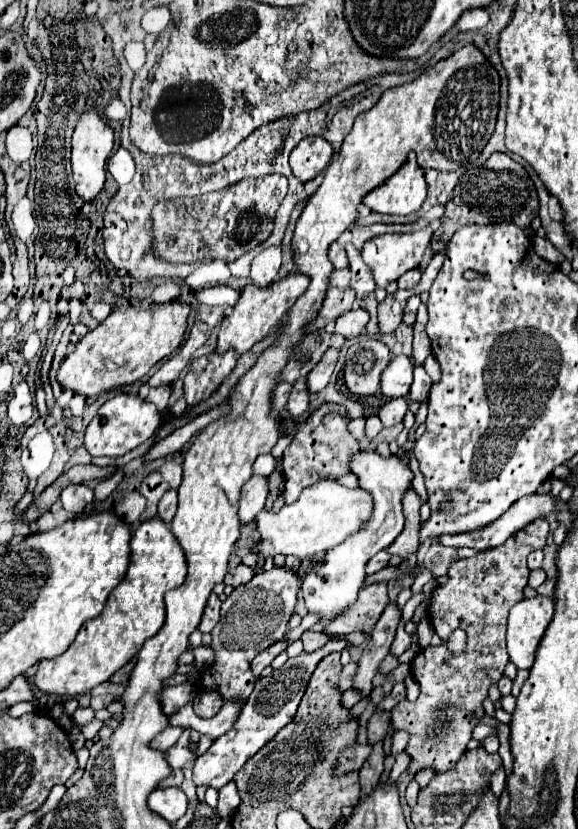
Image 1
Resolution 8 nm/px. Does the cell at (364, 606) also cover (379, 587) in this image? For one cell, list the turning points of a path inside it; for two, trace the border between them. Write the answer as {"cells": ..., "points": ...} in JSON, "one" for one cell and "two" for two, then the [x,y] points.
{"cells":"one","points":[[373,598]]}

